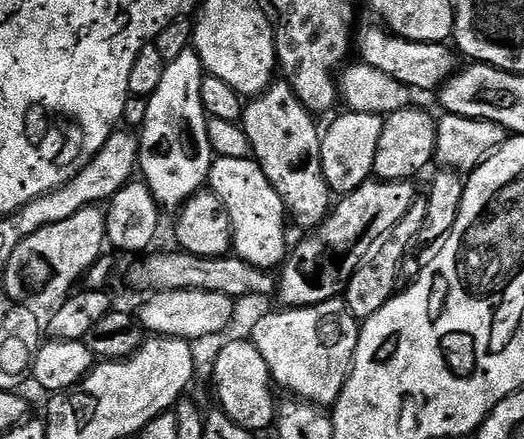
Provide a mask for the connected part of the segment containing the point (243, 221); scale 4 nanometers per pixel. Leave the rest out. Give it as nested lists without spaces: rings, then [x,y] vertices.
[[[223,155],[214,158],[208,173],[207,187],[221,202],[221,208],[229,215],[229,224],[233,230],[232,250],[235,252],[236,258],[247,261],[267,272],[280,268],[285,261],[285,256],[291,250],[291,243],[285,240],[285,219],[287,223],[285,202],[281,200],[279,193],[275,193],[271,181],[267,181],[267,173],[263,173],[263,169],[257,164],[256,159],[241,155]]]

